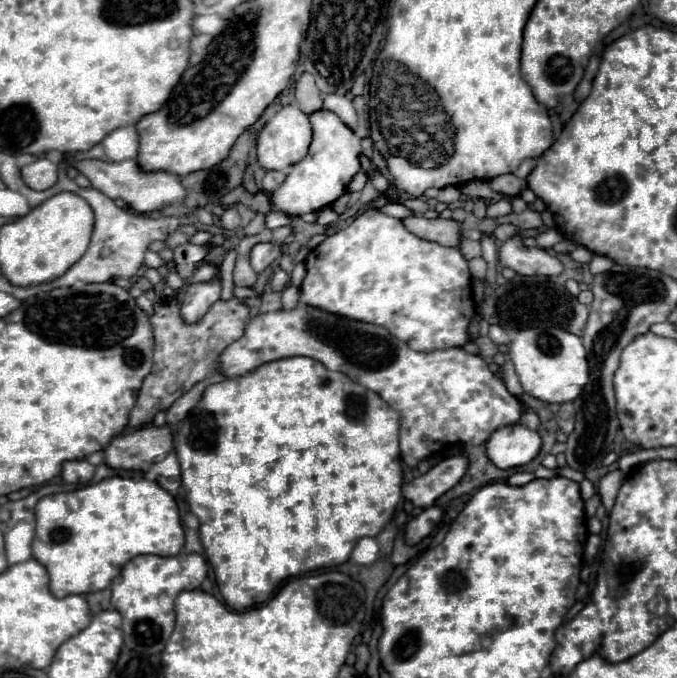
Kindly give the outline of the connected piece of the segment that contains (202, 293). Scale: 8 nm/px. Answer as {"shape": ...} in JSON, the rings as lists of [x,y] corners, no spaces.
{"shape":[[[219,277],[211,283],[193,283],[183,291],[181,317],[185,323],[197,323],[209,311],[209,307],[219,299],[221,283]]]}

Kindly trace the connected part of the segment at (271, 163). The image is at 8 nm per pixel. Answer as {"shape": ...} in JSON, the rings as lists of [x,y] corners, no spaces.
{"shape":[[[285,105],[267,125],[261,129],[257,137],[257,161],[267,171],[283,171],[307,155],[311,143],[311,123],[309,117],[297,105]]]}

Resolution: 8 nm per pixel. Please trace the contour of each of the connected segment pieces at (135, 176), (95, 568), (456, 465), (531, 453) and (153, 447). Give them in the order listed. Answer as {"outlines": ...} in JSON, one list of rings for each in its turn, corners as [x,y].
{"outlines":[[[[87,159],[87,161],[77,161],[73,163],[73,167],[77,167],[85,177],[89,177],[91,185],[95,189],[99,189],[101,193],[105,193],[111,199],[123,199],[127,201],[135,211],[161,211],[163,207],[175,203],[175,201],[183,201],[187,191],[181,185],[179,177],[173,173],[145,173],[139,169],[139,165],[135,161],[121,161],[121,163],[111,163],[111,161],[95,161],[95,159]]],[[[107,477],[83,489],[47,495],[37,503],[35,519],[37,533],[33,541],[33,557],[41,565],[45,565],[51,579],[49,587],[55,597],[101,591],[109,587],[113,577],[121,573],[123,565],[129,559],[137,555],[177,555],[185,541],[179,509],[173,495],[159,487],[155,481],[149,481],[145,477]]],[[[451,455],[433,465],[425,475],[403,485],[402,492],[406,500],[417,507],[431,507],[443,493],[447,493],[465,473],[467,459],[465,455]]],[[[507,425],[489,437],[487,455],[499,469],[521,467],[537,457],[541,443],[537,431],[523,425]]],[[[147,425],[125,435],[117,435],[105,449],[105,463],[115,469],[147,471],[173,449],[171,427]]]]}

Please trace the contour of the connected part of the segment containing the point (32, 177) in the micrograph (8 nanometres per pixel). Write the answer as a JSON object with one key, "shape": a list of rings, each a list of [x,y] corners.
{"shape":[[[39,157],[33,163],[25,165],[21,169],[21,175],[23,175],[23,181],[31,189],[43,191],[43,189],[49,189],[51,185],[55,185],[55,181],[57,181],[57,163],[53,163],[47,157]]]}

